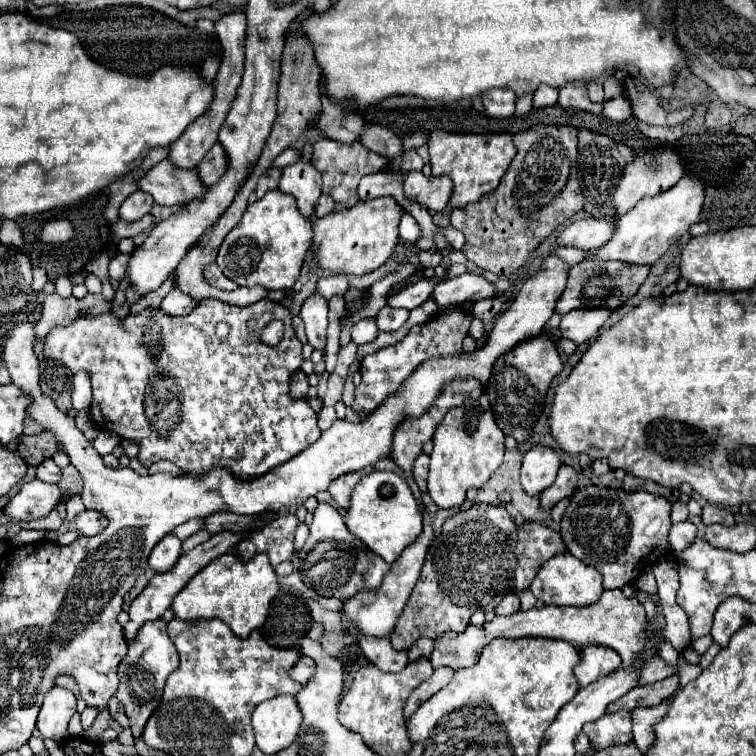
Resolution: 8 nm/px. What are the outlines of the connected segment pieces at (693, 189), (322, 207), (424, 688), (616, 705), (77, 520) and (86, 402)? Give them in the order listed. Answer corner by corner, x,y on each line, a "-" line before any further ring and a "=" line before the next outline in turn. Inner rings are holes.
684,175
674,187
662,191
660,195
640,199
634,209
620,215
616,219
616,233
604,245
596,247
596,251
588,251
586,259
600,259
600,261
626,261
626,263
656,263
674,241
678,241
690,225
698,223
700,211
704,203
704,185
690,175
=
320,195
318,205
316,205
316,217
324,217
324,215
332,213
332,211
334,211
334,207
336,207
336,203
332,201
332,197
330,197
330,195
=
440,667
432,673
430,679
426,679
418,689
414,689
414,693
410,695
410,699
406,701
406,707
404,707
404,717
408,719
426,699
430,699
434,693
438,693
442,687
446,687
452,677
454,677
456,671
452,671
450,667
=
672,675
668,679
662,679
658,683
652,685
642,685
642,687
634,687
632,691
628,691
626,695
622,695
620,699
616,699
614,703
608,705
608,713
616,713
620,709
632,711
636,707
656,707
660,705
664,699
668,699
670,695
676,693
676,689
680,687
678,683
678,675
=
84,511
74,517
74,525
80,535
90,537
90,535
100,533
100,529
104,529
108,525
108,519
104,515
100,515
98,511
=
78,371
74,375
74,391
72,391
72,405
74,409
82,409
82,407
90,407
92,401
92,381
88,371

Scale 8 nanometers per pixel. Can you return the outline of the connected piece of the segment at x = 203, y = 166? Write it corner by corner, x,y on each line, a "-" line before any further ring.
214,143
212,149
206,153
202,163
196,167
200,179
204,179
206,187
214,185
222,179
224,171
228,171
228,155
220,143

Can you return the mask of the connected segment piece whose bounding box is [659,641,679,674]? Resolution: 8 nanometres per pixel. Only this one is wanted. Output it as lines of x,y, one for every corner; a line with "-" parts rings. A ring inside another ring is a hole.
662,641
659,653
664,659
666,659
666,661
668,661
668,663
670,663
670,665
674,667
674,669
676,669
675,674
677,674
677,661
679,653
668,642
665,641

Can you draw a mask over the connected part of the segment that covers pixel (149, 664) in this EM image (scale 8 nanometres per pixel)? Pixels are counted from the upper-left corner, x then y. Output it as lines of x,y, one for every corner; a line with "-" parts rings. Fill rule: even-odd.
160,619
144,623
140,627
140,631
136,633
136,639
132,639
132,643
128,643
128,653
118,667
120,685
118,685
116,697
126,709
126,717
130,719
130,729
132,729
134,739
142,737
150,715
156,711
156,707
162,699
166,677
174,669
178,669
178,651
168,637
166,623

